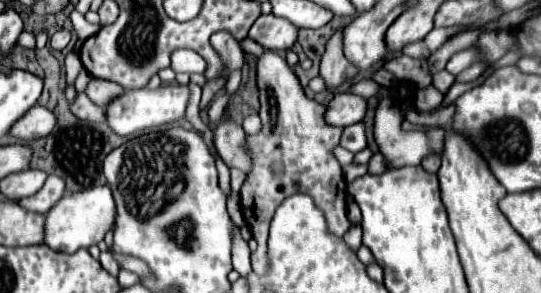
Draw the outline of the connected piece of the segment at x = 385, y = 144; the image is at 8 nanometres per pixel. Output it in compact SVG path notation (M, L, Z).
M391 97L381 99L377 115L375 115L375 141L379 145L379 151L389 161L389 167L405 167L405 165L421 165L421 161L429 155L441 155L443 153L443 139L445 129L443 127L427 127L425 131L403 131L399 127L401 109L399 103Z

